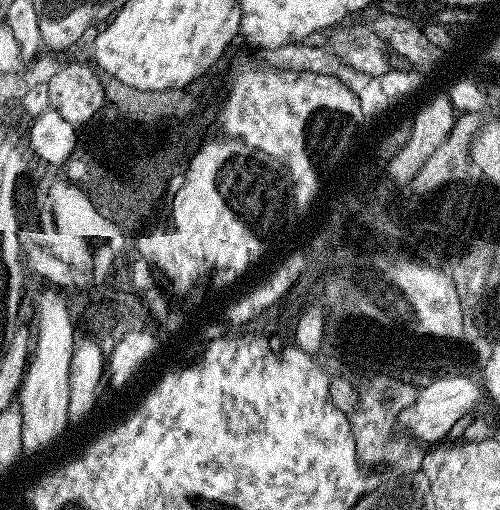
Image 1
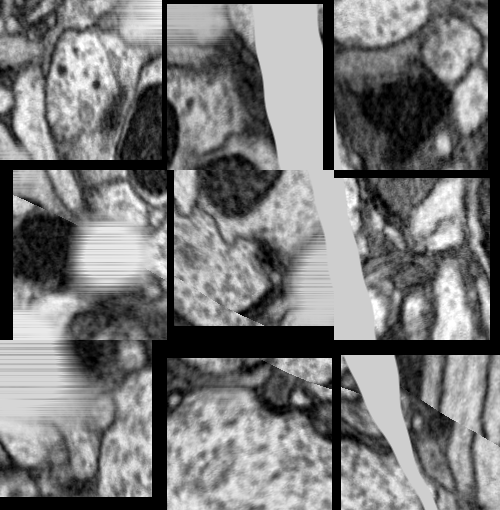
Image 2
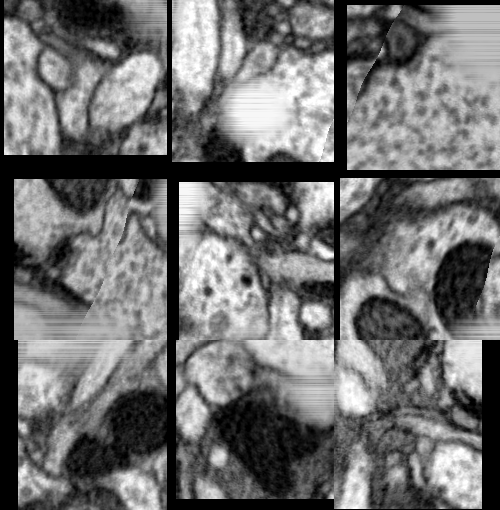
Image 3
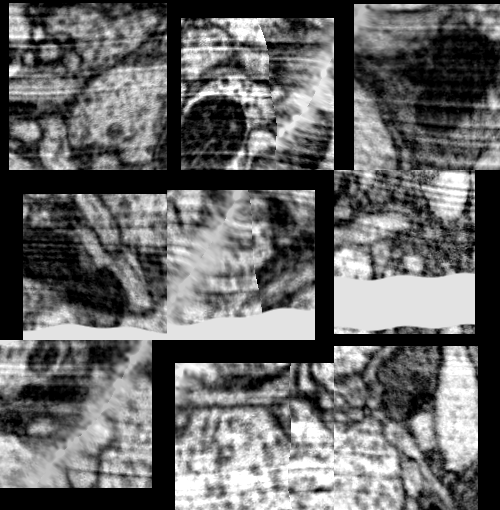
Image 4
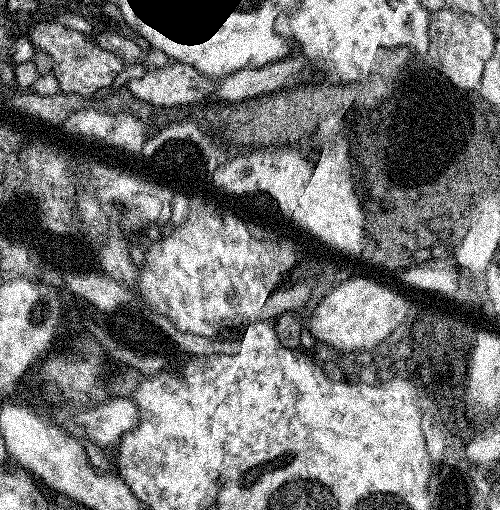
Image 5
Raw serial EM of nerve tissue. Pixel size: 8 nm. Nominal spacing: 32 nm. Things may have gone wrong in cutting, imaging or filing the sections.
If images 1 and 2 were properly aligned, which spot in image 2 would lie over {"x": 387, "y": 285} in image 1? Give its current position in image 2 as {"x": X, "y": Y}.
{"x": 88, "y": 313}

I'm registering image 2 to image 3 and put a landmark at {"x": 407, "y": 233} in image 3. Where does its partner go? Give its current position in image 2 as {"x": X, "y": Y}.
{"x": 212, "y": 92}

